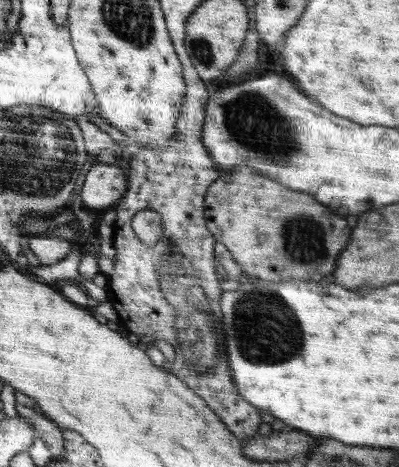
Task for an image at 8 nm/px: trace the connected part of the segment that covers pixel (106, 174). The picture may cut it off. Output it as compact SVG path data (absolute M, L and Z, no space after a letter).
M94 162L80 186L83 206L86 206L86 209L106 210L106 206L110 206L120 198L120 188L122 188L122 196L126 194L126 176L122 172L122 180L120 180L119 166Z

